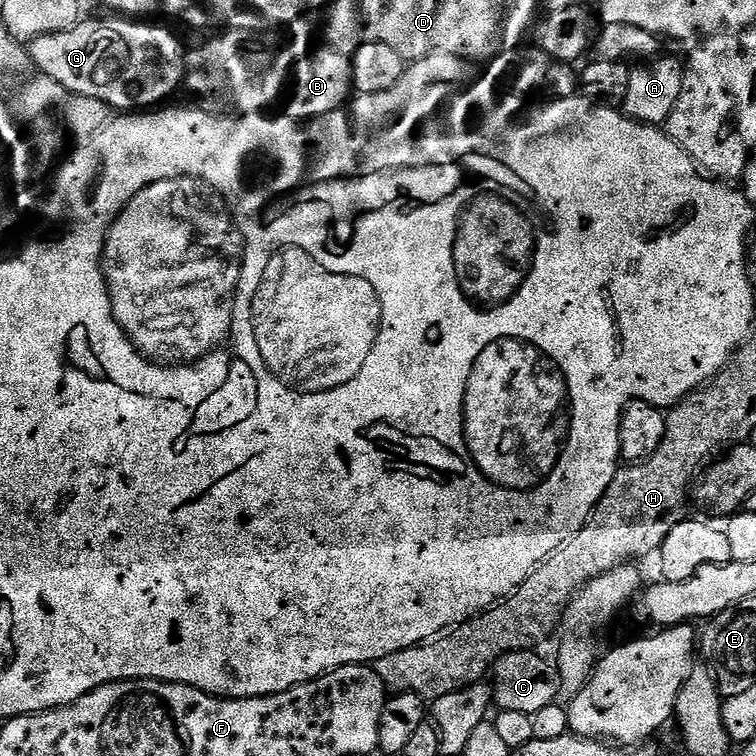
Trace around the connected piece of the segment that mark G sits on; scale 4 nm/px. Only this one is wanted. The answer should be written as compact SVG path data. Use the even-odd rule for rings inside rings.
M112 18L116 20L88 20L81 19L79 24L75 24L70 30L62 30L58 34L42 34L42 38L34 38L27 41L26 56L37 69L39 75L50 78L54 82L58 82L58 86L62 86L65 93L73 96L85 96L86 98L94 98L98 102L108 105L109 109L119 110L124 114L132 114L137 110L152 110L157 106L163 105L172 95L175 94L186 80L186 48L180 45L180 40L168 28L159 28L156 24L148 24L152 22L137 22L132 18Z

